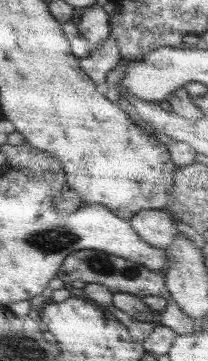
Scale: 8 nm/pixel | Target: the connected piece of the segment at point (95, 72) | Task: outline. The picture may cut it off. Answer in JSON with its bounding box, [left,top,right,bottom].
[80,36,123,83]

